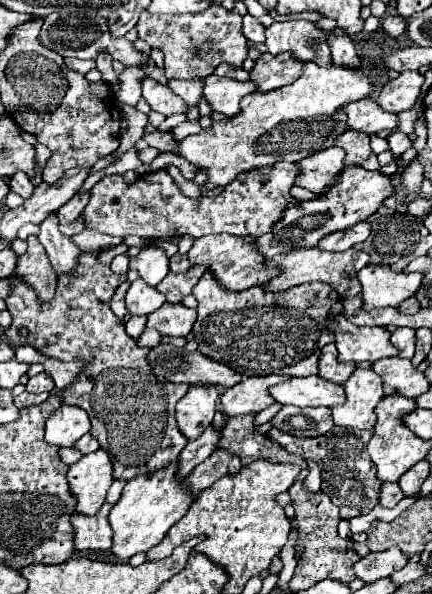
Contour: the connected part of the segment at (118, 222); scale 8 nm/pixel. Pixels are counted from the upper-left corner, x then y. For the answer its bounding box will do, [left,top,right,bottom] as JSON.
[83,163,301,237]

